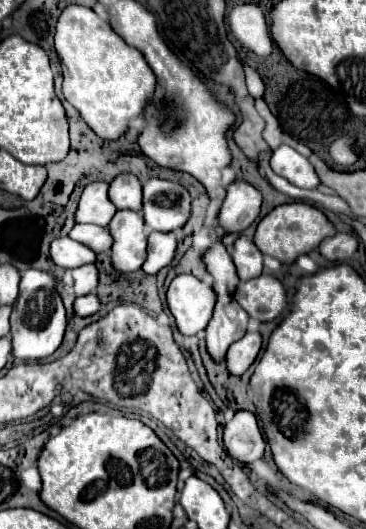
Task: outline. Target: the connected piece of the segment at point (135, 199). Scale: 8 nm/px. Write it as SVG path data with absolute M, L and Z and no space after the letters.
M119 174L109 188L109 200L119 208L141 212L141 182L135 174Z

